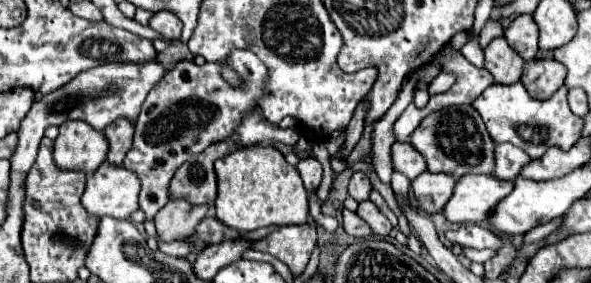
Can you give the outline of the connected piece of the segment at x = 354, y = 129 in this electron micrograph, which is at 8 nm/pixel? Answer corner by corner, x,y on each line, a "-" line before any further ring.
364,98
364,100
358,104
358,108
356,108
356,112
354,112
354,116
352,116
348,128
346,128
346,144
344,144
344,148
342,148
344,156
348,156
348,152
350,152
350,150
356,146
356,142
360,140
360,134
362,134
362,130
364,130
364,122
366,122
368,108
370,108
370,102

